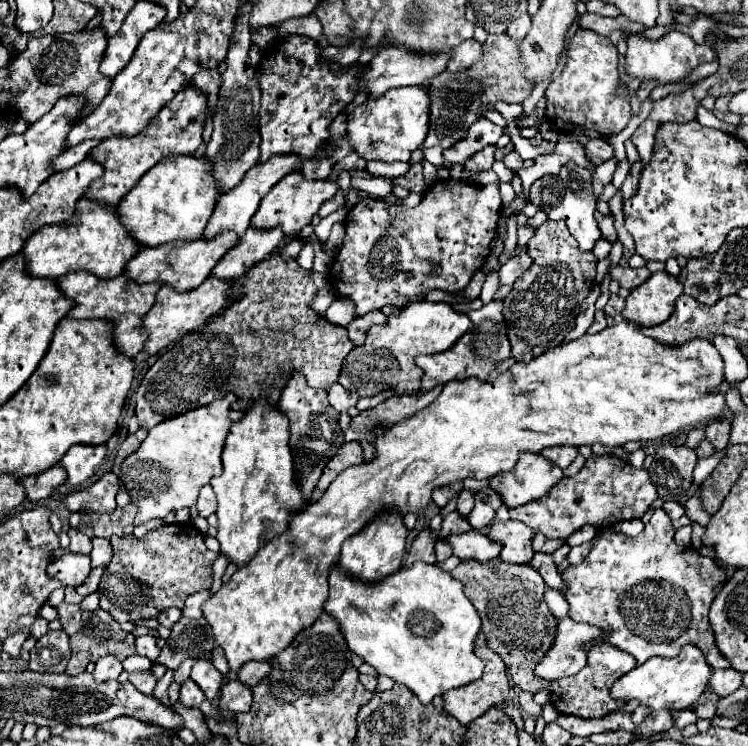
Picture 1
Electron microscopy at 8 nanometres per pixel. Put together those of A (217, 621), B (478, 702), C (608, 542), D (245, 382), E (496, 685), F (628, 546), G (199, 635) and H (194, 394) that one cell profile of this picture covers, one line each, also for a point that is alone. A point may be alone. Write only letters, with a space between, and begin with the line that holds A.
A
B E
C F
D H
G

